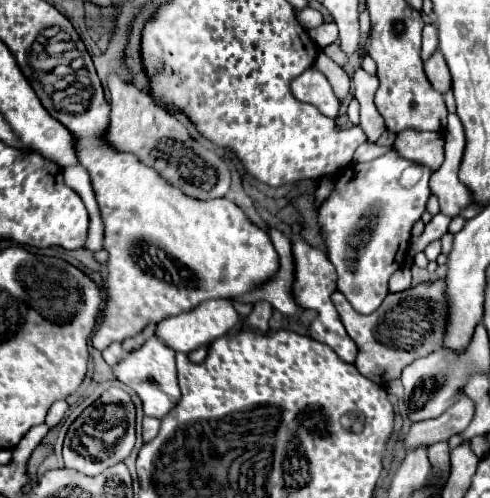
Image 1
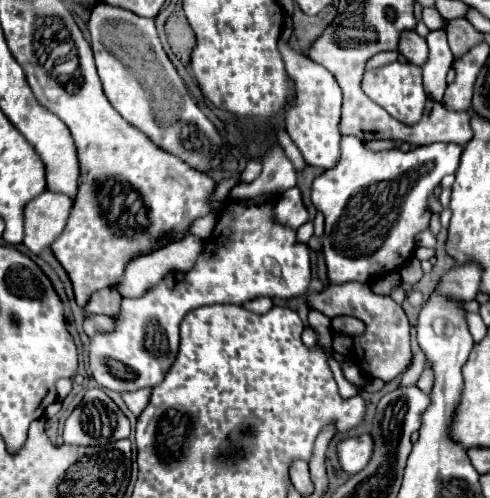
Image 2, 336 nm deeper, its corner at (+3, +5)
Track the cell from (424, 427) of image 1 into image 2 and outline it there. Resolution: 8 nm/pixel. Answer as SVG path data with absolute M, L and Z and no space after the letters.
M370 434L352 436L338 444L340 466L348 474L356 474L356 472L364 470L366 464L370 462L372 454L374 454L374 440Z

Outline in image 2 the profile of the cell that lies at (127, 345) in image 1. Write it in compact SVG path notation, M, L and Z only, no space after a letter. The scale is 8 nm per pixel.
M90 316L84 320L84 332L92 338L98 332L110 332L116 326L116 320L110 316Z

